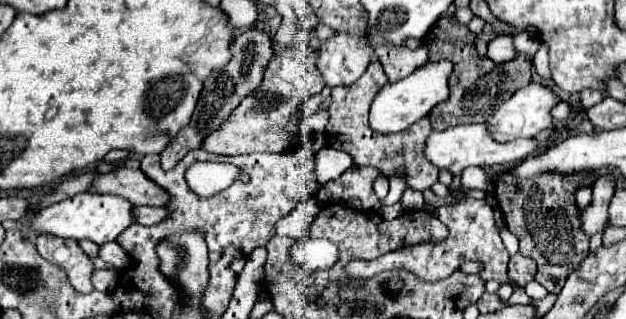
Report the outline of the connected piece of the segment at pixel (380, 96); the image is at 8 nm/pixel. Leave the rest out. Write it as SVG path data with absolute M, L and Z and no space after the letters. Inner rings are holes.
M437 61L437 63L425 63L417 71L413 71L409 77L399 79L397 83L387 83L373 99L371 113L369 113L369 125L375 131L381 133L395 133L403 131L421 117L427 117L429 111L435 107L435 103L441 103L449 97L449 75L453 71L453 63L449 61Z

